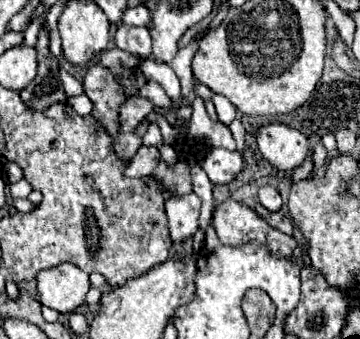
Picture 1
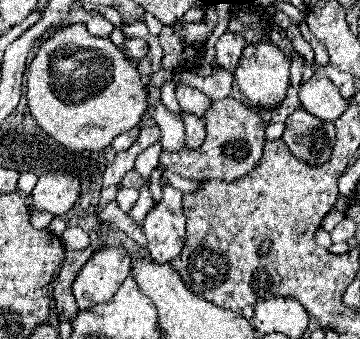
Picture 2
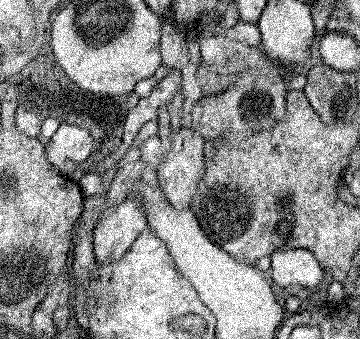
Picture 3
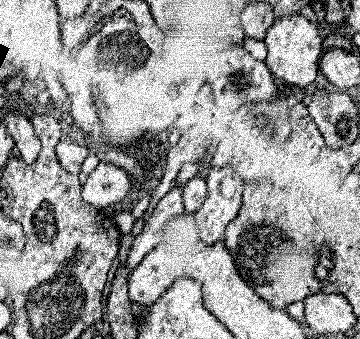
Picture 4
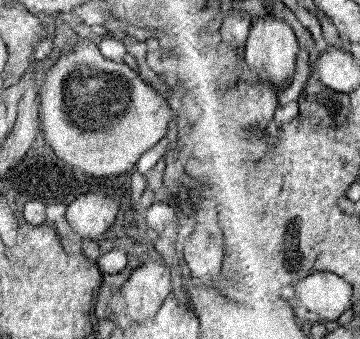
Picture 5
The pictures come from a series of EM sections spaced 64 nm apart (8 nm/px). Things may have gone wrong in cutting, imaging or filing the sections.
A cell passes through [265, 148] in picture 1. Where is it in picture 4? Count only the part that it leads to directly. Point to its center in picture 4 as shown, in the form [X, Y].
[108, 184]

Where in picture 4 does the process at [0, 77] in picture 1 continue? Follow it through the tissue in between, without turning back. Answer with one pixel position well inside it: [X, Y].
[344, 68]

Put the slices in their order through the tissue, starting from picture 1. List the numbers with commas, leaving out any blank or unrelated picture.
1, 5, 2, 3, 4

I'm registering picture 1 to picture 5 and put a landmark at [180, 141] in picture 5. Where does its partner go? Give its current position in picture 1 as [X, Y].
[189, 90]

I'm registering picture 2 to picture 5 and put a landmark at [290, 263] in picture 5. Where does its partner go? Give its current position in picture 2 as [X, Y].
[256, 283]

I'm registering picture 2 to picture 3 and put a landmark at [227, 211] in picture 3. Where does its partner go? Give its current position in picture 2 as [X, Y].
[208, 261]

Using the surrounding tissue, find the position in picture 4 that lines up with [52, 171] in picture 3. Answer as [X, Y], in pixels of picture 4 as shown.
[90, 209]

